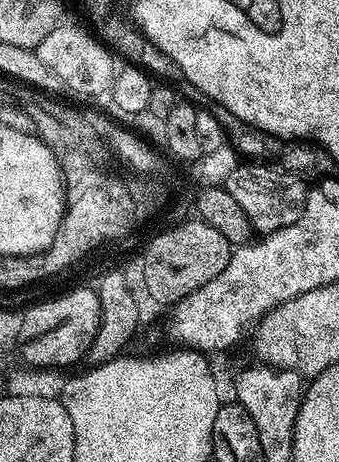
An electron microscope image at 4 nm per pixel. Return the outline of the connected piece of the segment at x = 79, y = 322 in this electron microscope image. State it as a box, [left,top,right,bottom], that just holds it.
[17,286,100,368]

